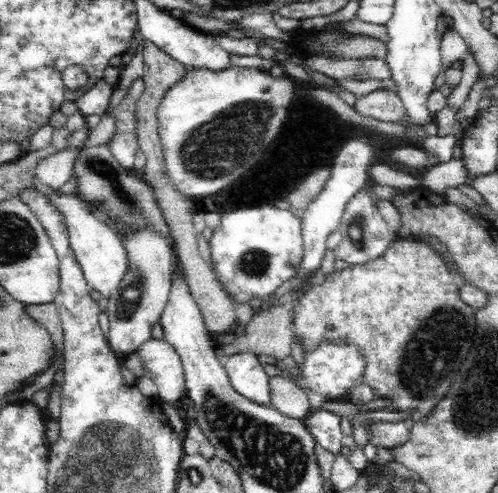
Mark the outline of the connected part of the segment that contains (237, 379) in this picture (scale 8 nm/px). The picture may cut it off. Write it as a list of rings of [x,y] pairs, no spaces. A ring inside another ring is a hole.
[[[252,353],[236,354],[224,363],[234,390],[244,398],[273,407],[269,389],[269,376]]]

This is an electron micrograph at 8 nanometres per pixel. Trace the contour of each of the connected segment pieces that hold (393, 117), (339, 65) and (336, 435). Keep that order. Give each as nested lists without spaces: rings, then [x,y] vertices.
[[[374,90],[366,96],[357,98],[353,108],[364,116],[382,122],[400,123],[405,118],[403,103],[392,90]]]
[[[322,56],[302,59],[302,63],[313,72],[320,72],[330,78],[347,78],[365,81],[368,79],[390,79],[390,70],[384,59],[328,60]]]
[[[311,409],[304,416],[304,425],[322,448],[339,454],[343,446],[343,434],[340,431],[340,416],[325,409]]]

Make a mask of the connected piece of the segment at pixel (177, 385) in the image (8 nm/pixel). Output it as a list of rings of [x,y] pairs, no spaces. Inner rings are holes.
[[[149,339],[138,347],[145,375],[156,385],[161,400],[176,402],[186,395],[183,364],[176,349],[163,339]]]

